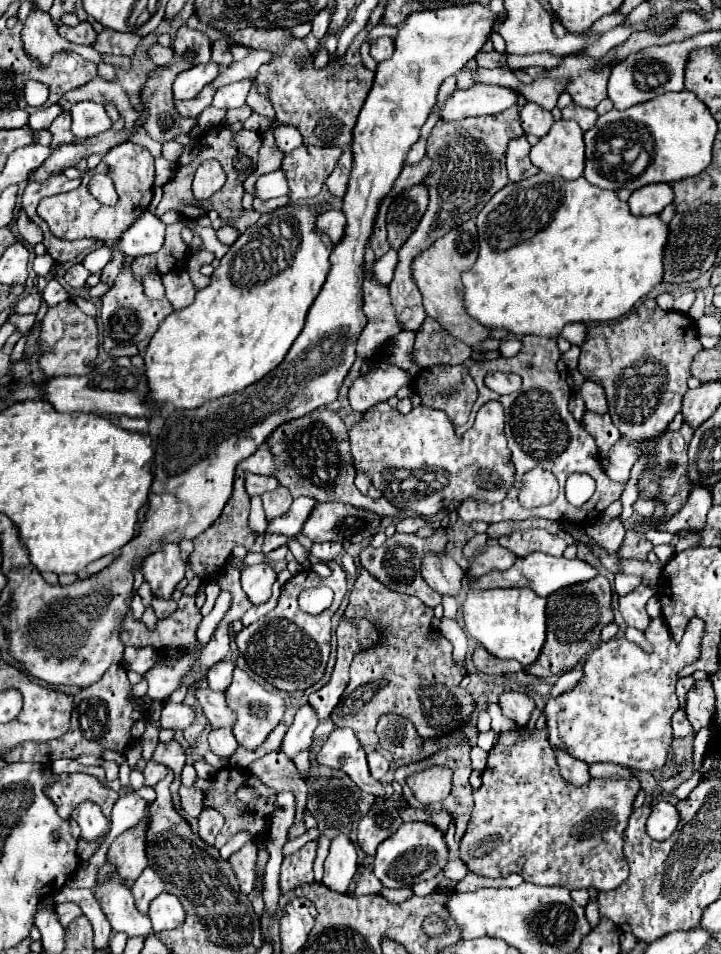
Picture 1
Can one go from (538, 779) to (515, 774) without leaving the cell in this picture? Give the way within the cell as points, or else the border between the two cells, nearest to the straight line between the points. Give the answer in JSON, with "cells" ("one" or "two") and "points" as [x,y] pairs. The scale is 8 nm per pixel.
{"cells":"one","points":[[527,769]]}

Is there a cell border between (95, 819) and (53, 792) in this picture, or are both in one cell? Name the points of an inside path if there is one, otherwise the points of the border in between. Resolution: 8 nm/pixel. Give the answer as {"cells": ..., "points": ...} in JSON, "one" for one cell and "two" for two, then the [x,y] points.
{"cells":"two","points":[[71,817],[72,811],[80,803],[84,803],[84,801],[97,803],[102,808],[102,811],[107,814]]}

